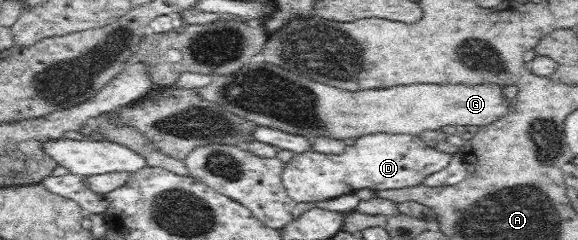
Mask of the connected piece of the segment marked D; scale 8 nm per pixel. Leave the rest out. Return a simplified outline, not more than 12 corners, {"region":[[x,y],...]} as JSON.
{"region":[[409,134],[343,153],[294,153],[280,179],[299,208],[359,189],[413,187],[451,161]]}

